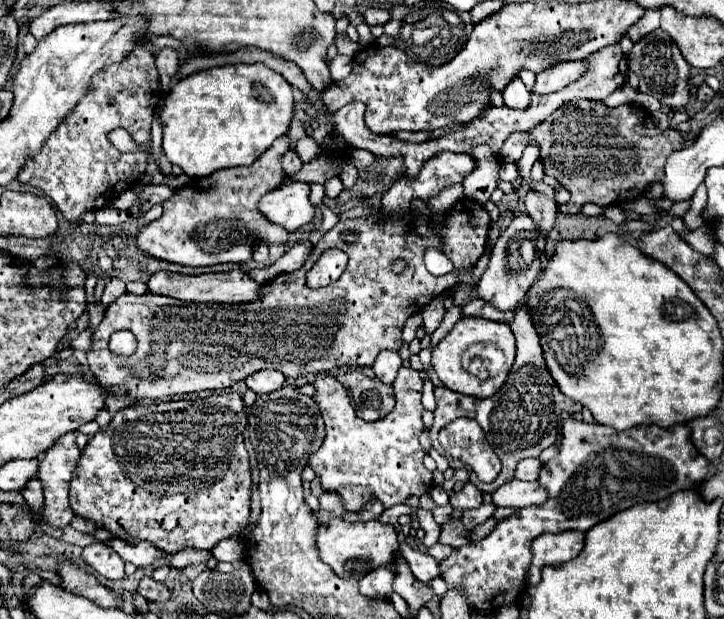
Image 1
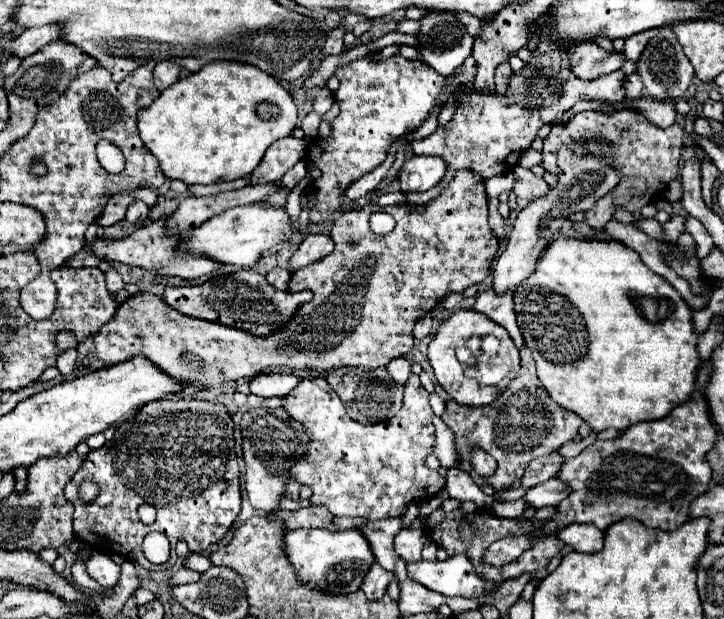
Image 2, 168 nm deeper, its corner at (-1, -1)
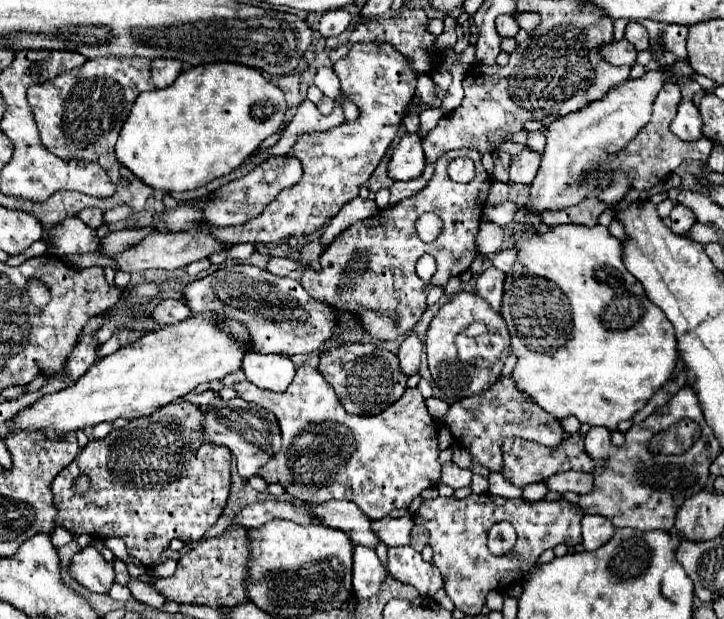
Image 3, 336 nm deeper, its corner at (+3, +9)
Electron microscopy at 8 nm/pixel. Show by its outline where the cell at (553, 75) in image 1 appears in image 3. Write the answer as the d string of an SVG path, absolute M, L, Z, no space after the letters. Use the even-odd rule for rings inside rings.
M625 38L619 40L619 42L609 42L609 44L603 44L599 46L599 54L605 62L609 64L627 64L627 66L633 66L635 64L635 56L637 56L637 50L633 48L631 42L627 42Z

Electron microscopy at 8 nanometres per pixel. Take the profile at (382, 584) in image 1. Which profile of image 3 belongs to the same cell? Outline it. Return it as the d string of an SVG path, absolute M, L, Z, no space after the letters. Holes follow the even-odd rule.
M355 546L353 550L353 592L359 598L377 594L381 582L385 580L387 570L379 562L375 550L365 546Z

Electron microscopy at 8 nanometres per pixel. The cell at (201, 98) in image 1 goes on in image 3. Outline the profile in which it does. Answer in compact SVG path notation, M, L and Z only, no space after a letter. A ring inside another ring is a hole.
M231 62L201 64L181 72L169 88L139 94L119 132L115 152L123 166L127 166L133 174L139 174L139 178L155 190L193 190L241 166L267 136L279 130L285 112L287 104L283 90L267 82L255 68Z

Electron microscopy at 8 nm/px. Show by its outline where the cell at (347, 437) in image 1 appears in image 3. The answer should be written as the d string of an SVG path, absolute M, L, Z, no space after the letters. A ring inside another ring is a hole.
M299 366L291 386L285 392L271 392L253 386L243 380L233 386L243 400L255 402L265 410L271 410L281 426L283 446L273 460L263 466L261 478L267 482L279 482L285 492L295 500L309 504L325 504L329 500L355 502L369 518L385 518L393 508L409 508L409 504L429 486L437 486L441 480L439 448L437 448L437 424L427 412L425 398L419 388L407 388L405 394L387 410L377 416L353 416L339 404L331 384L325 382L321 372L311 366Z

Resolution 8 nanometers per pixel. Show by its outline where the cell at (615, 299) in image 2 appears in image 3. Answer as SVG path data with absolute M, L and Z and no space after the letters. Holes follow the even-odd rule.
M561 224L561 226L553 226L549 232L545 232L541 236L525 232L525 234L517 236L515 246L519 248L519 256L515 260L513 270L505 278L505 294L503 294L503 306L501 306L501 316L505 318L507 328L511 332L511 348L513 348L513 354L517 356L517 366L511 374L513 380L517 382L519 390L527 392L539 406L543 406L543 410L547 410L549 414L555 414L559 420L565 416L577 416L581 424L607 426L613 434L617 434L619 432L617 424L621 420L629 420L637 410L641 410L647 404L647 400L651 400L651 396L665 382L671 380L675 366L677 366L677 358L679 358L673 324L665 318L663 310L647 298L643 284L625 268L623 242L613 238L609 234L609 230L601 224L591 226L591 228L579 226L579 224Z

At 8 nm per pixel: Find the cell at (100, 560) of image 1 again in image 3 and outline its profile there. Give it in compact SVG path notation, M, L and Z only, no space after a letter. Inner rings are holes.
M87 546L73 556L71 574L93 592L107 592L107 588L115 580L113 564L105 560L93 546Z

